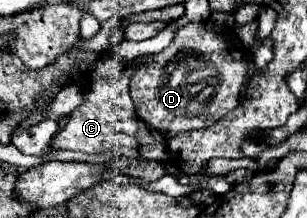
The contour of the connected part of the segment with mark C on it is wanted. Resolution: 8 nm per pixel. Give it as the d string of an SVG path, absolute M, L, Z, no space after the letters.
M135 58L123 66L123 72L119 78L95 80L87 92L85 104L81 104L77 110L71 112L67 124L53 138L51 146L61 148L61 150L77 150L77 152L85 152L85 154L101 154L101 152L107 152L117 146L117 138L115 138L117 132L125 132L125 134L133 136L137 132L137 124L135 124L137 114L135 114L133 100L129 96L129 82L131 82L133 74L137 72L137 68L141 68L141 62Z

